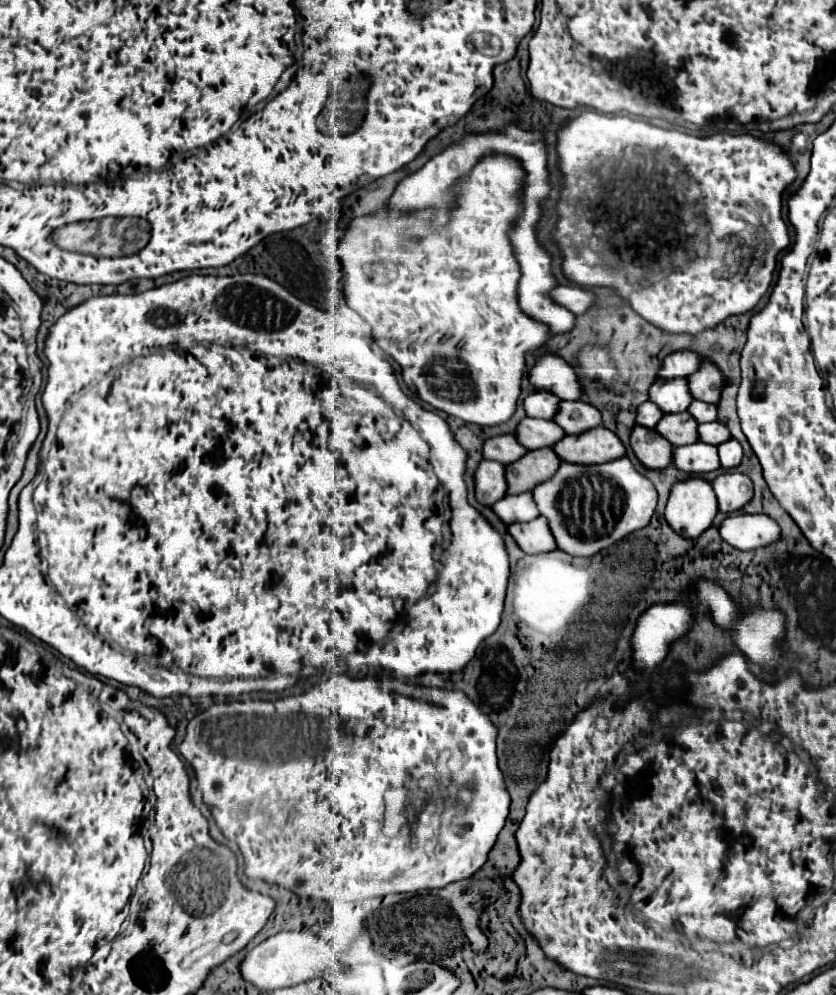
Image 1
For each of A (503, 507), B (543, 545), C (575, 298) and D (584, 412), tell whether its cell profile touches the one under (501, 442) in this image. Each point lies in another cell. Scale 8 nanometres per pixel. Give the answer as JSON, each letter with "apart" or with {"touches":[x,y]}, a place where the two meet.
{"A":"apart","B":"apart","C":"apart","D":"apart"}

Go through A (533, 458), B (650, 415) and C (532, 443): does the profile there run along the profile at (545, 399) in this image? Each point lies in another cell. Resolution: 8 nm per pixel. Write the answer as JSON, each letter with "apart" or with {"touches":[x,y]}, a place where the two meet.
{"A":"apart","B":"apart","C":{"touches":[540,418]}}

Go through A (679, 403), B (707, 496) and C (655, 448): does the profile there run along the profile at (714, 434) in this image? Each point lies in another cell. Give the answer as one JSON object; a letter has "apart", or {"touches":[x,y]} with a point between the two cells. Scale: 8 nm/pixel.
{"A":"apart","B":"apart","C":"apart"}

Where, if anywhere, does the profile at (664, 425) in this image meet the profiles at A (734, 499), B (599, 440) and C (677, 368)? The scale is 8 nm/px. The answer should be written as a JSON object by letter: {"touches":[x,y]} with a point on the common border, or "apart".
{"A":"apart","B":"apart","C":"apart"}

